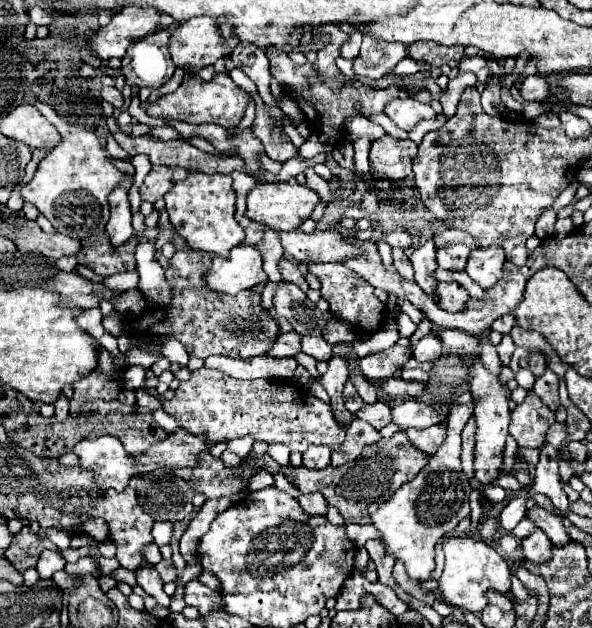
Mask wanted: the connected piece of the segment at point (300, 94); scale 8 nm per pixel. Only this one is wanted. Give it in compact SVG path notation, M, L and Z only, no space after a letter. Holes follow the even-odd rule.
M327 43L323 49L317 51L317 61L305 63L305 65L295 65L289 59L289 55L279 47L267 47L265 53L271 61L271 75L279 81L283 91L299 105L309 127L313 125L319 133L327 135L333 143L339 143L339 135L343 133L343 125L347 119L355 115L363 115L363 117L377 115L383 111L387 103L397 99L401 91L405 91L407 95L413 95L415 91L423 89L421 83L411 87L391 85L387 89L373 89L373 87L361 85L359 81L349 81L335 65L335 59L341 55L341 45L335 45L335 43ZM357 105L361 105L361 109L357 109Z

